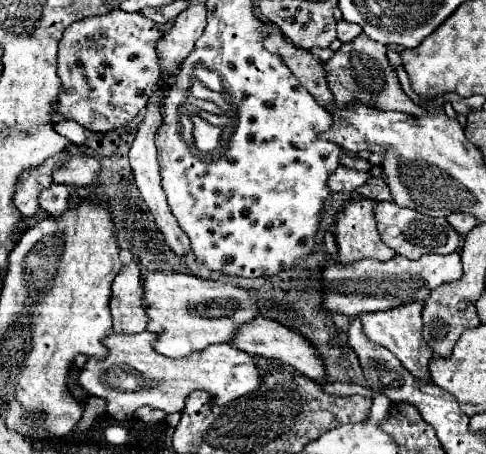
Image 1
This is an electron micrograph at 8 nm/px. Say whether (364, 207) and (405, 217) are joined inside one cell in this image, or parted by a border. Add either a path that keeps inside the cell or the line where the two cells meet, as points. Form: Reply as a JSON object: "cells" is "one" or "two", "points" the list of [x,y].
{"cells":"two","points":[[378,202],[375,209],[375,217],[378,221],[380,236],[392,250],[396,251],[396,255]]}

